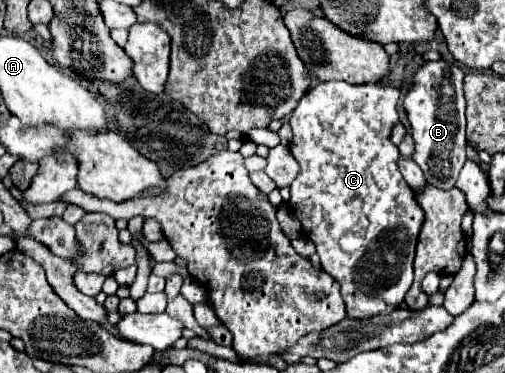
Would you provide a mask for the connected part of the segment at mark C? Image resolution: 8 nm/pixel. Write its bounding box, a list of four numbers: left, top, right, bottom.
[288,82,422,318]

